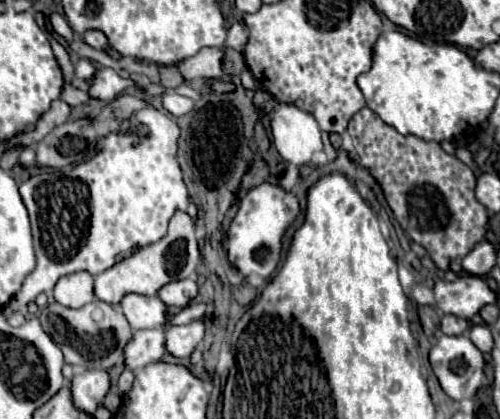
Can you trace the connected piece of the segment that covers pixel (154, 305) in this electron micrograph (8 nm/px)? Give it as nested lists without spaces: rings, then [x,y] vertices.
[[[129,293],[129,297],[121,301],[121,311],[133,331],[161,327],[167,315],[167,307],[159,297],[145,297],[135,293]]]

